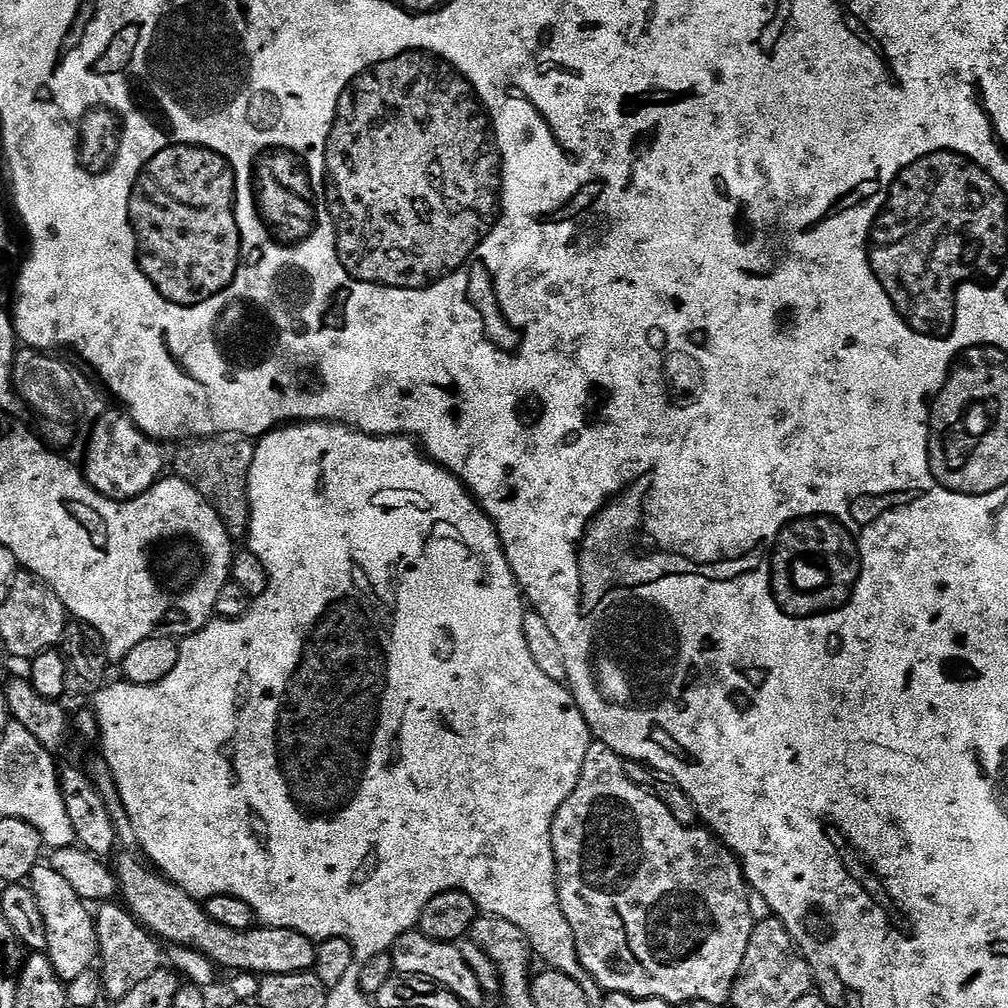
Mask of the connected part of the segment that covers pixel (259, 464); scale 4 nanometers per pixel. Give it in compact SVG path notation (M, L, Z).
M292 422L287 426L277 426L272 432L259 437L256 444L254 462L250 466L248 480L248 496L250 520L246 537L247 551L258 554L262 558L262 566L268 571L268 585L261 596L251 601L251 608L244 616L236 620L216 618L200 632L183 637L179 641L180 653L178 666L162 678L162 682L154 682L150 686L138 686L127 682L119 682L111 688L105 686L94 697L94 711L98 741L104 747L102 759L108 764L112 777L120 791L126 812L130 814L130 822L134 822L134 832L139 849L154 865L157 872L168 877L173 884L194 899L207 902L215 896L237 896L252 907L252 913L265 928L285 928L298 930L298 934L306 934L306 938L317 942L330 938L346 938L354 946L357 965L362 965L374 954L389 951L397 938L413 931L419 925L422 910L426 910L426 902L446 890L454 890L470 894L474 898L477 909L481 913L498 918L506 918L506 922L514 922L518 930L528 935L533 953L544 960L552 960L551 967L567 976L577 977L584 972L582 962L578 958L578 950L574 942L574 930L570 930L570 922L566 922L566 914L562 914L560 890L556 878L556 859L552 845L552 823L566 798L578 786L578 778L582 774L582 762L586 759L586 750L594 743L592 731L588 728L582 710L576 705L576 699L561 681L546 678L534 658L530 658L530 649L526 646L526 634L522 634L522 622L526 611L526 601L520 591L520 583L508 565L504 547L492 519L485 514L480 505L472 498L471 492L454 474L450 474L429 458L418 447L415 439L407 436L371 436L357 428L349 428L347 424L335 422Z

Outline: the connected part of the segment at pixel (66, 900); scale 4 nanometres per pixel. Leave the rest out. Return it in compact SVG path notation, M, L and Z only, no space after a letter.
M41 862L36 864L26 883L32 889L34 898L38 902L38 910L42 910L42 922L46 922L47 953L50 962L54 962L54 970L60 975L60 979L65 982L78 978L78 974L89 971L98 960L96 922L89 905L80 897L78 890L74 890L74 886L70 886L70 882L66 882L66 878L62 878L62 874L58 874L58 870L52 868L51 863Z

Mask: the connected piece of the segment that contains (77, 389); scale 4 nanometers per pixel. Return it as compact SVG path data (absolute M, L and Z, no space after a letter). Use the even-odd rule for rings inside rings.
M27 346L19 349L12 367L12 387L21 401L34 415L40 416L43 439L53 449L65 450L76 439L87 437L96 420L106 410L100 397L101 389L91 384L80 372L75 372L64 360L55 360L52 354L41 354Z

